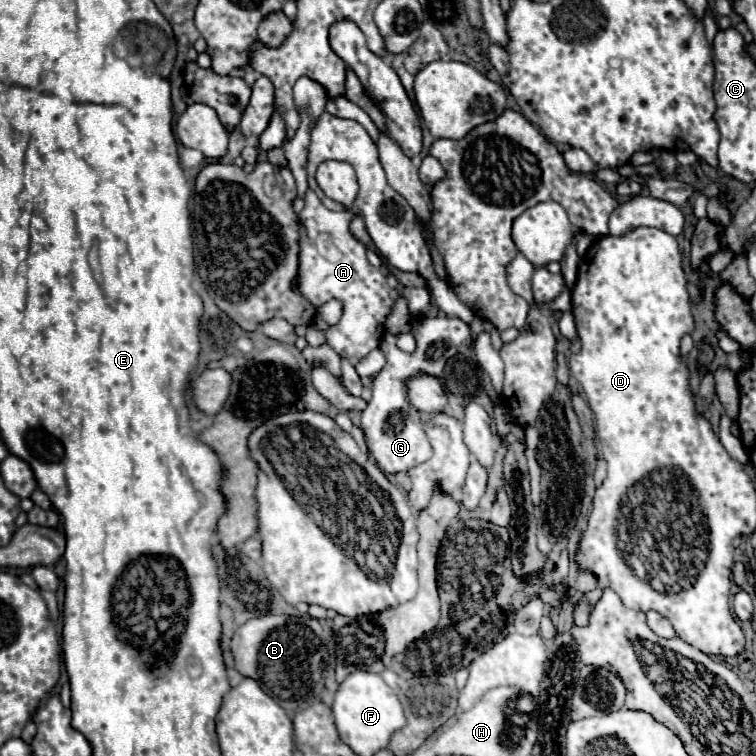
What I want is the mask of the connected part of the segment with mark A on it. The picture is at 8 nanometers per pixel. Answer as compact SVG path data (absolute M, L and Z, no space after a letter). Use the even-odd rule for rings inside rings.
M309 189L305 195L305 207L299 213L301 225L305 233L299 240L299 269L295 277L295 291L303 295L309 303L319 307L329 299L343 301L343 317L337 325L325 331L327 345L331 345L343 359L351 365L357 365L363 357L367 357L375 347L379 347L383 337L383 323L391 313L391 307L399 293L387 285L385 275L369 265L365 257L365 247L349 233L351 219L345 219L341 227L337 227L337 211L329 211L323 207L319 197ZM333 219L333 231L325 227Z

